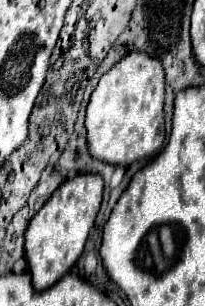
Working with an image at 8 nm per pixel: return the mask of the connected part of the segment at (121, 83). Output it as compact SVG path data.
M129 52L123 56L101 76L87 104L85 128L91 156L107 164L129 166L135 160L157 154L165 140L163 98L165 74L161 62L145 52Z

